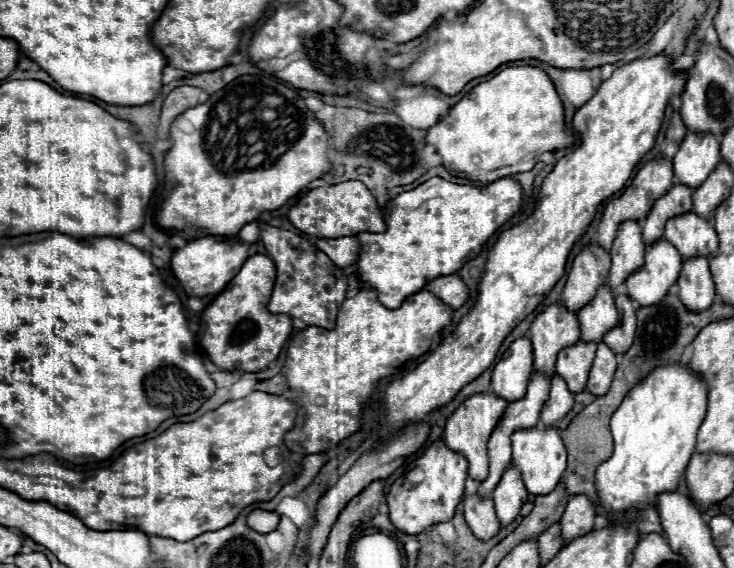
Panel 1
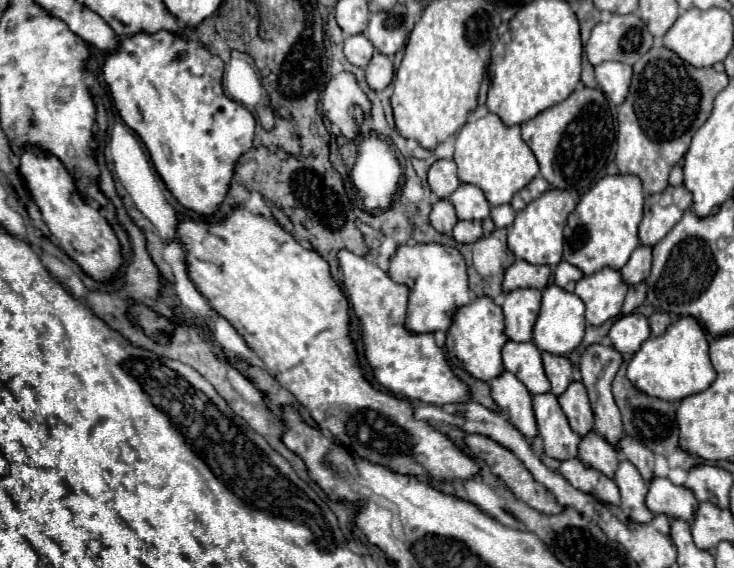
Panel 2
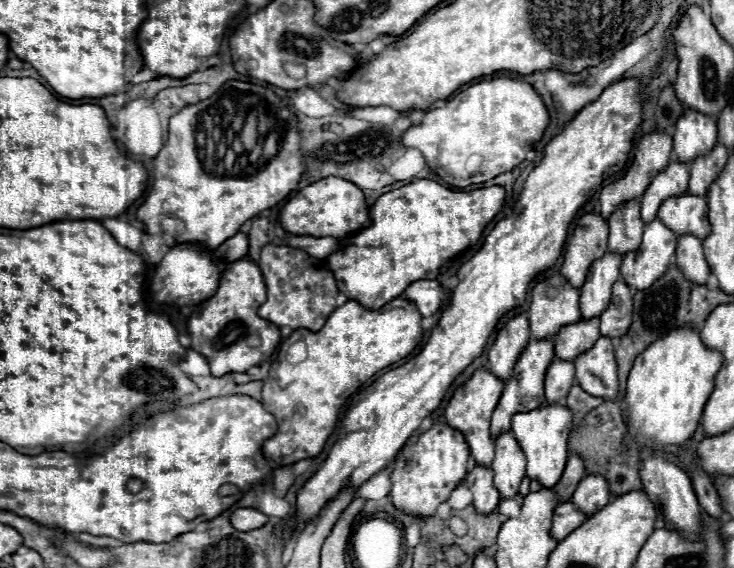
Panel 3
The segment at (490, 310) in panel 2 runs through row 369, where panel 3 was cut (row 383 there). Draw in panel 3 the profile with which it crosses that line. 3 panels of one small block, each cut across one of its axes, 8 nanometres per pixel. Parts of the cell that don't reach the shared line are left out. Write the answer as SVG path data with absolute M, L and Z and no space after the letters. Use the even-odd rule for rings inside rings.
M478 368L472 372L472 376L454 390L448 406L444 410L445 422L452 428L460 430L470 444L470 452L476 458L476 464L490 466L494 460L494 440L490 436L490 416L492 408L496 408L496 400L500 398L500 392L504 390L504 382L496 378L488 368Z

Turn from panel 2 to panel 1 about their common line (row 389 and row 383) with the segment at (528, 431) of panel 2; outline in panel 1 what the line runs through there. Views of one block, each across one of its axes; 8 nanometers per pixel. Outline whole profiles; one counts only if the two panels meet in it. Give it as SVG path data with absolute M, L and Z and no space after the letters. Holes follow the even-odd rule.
M526 336L520 340L514 340L508 352L498 360L498 364L492 370L492 386L490 390L508 400L520 400L526 392L526 382L532 374L532 344Z

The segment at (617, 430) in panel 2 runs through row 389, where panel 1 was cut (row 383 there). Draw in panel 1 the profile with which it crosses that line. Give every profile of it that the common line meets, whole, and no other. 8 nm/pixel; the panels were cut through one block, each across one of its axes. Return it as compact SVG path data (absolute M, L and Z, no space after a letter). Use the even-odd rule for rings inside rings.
M598 342L598 350L588 374L586 390L596 396L608 392L614 372L616 372L616 354L604 342Z

